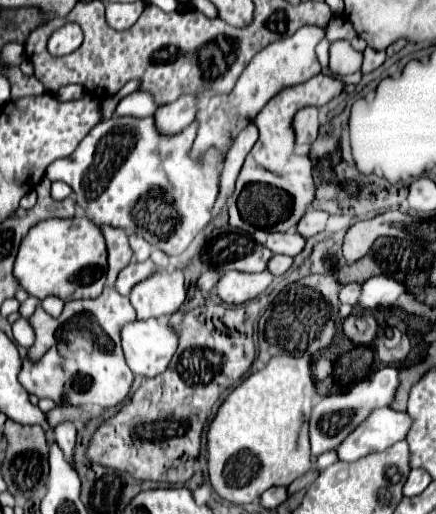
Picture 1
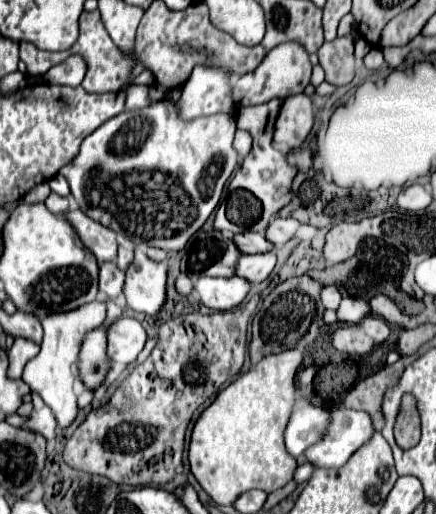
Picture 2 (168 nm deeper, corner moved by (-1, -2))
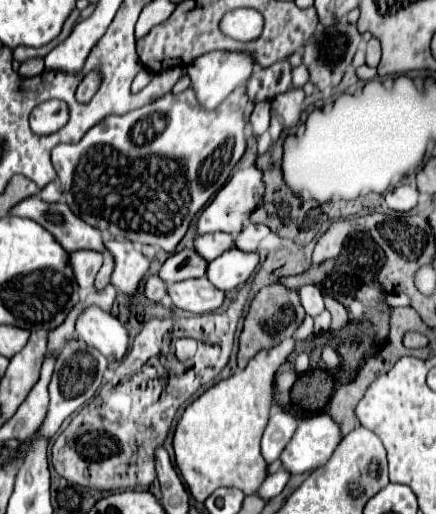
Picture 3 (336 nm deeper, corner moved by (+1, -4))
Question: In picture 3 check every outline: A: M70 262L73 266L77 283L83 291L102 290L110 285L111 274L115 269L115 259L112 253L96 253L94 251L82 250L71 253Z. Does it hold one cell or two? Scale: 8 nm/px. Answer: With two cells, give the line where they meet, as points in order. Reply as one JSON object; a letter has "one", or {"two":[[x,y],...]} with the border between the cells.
{"A":{"two":[[104,254],[102,264],[95,275],[94,285]]}}

